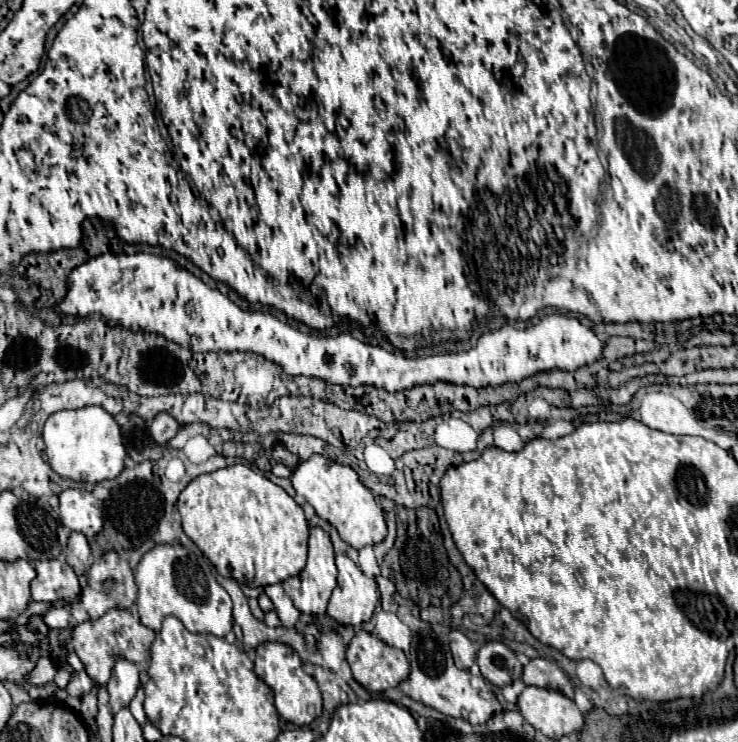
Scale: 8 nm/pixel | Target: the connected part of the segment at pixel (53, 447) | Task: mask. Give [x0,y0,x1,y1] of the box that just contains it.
[43,406,127,484]

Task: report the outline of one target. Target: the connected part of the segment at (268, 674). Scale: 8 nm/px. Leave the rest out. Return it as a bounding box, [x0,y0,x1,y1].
[255,642,321,726]

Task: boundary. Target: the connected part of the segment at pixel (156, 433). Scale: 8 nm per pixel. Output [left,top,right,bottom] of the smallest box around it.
[149,414,181,444]

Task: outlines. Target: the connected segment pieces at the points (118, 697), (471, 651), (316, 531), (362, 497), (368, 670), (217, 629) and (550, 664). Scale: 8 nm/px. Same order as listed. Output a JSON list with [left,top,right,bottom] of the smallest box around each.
[[107,658,139,712],[449,630,478,668],[283,526,337,614],[291,454,387,550],[347,630,409,692],[135,544,233,636],[521,658,573,698]]

